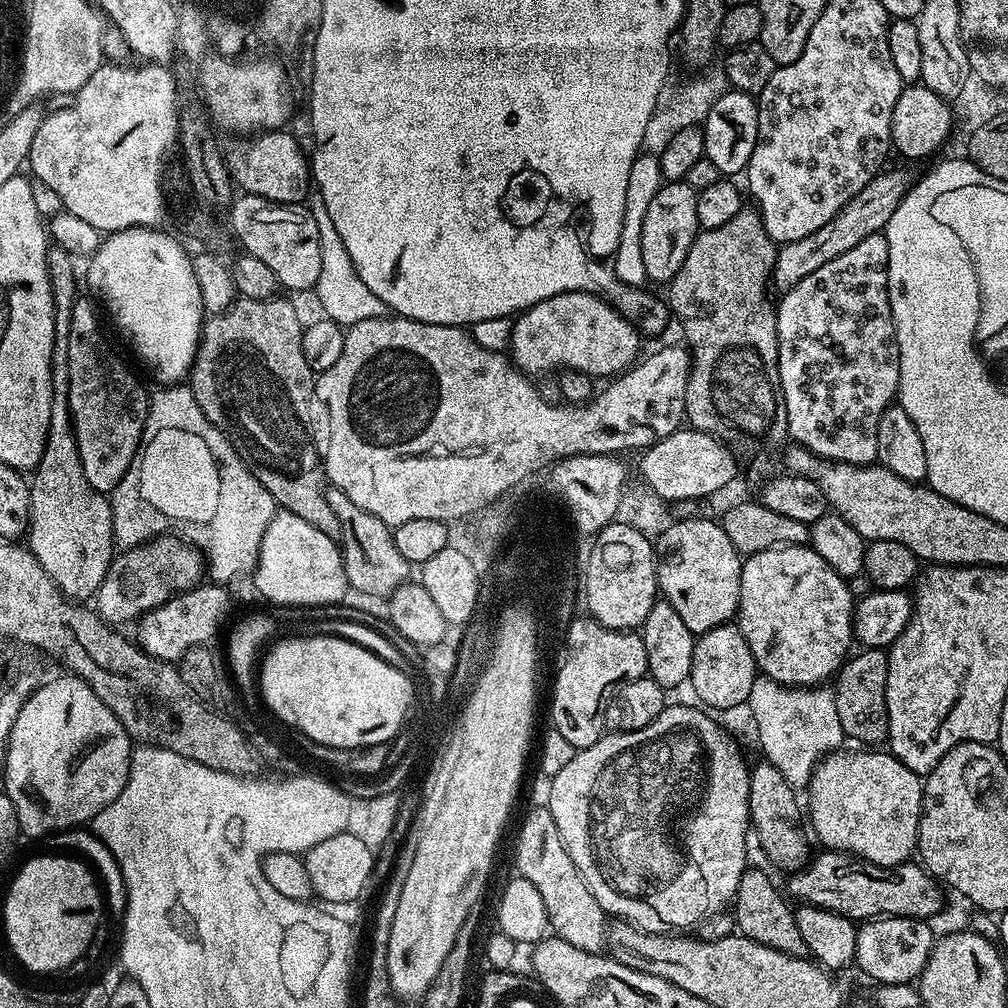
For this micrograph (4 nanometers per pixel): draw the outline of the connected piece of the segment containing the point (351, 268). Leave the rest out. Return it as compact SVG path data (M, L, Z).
M319 194L311 197L310 211L314 222L318 222L318 238L322 246L322 274L318 276L314 295L324 307L323 315L341 326L351 326L385 315L386 307L382 298L378 298L378 294L374 294L374 290L370 290L366 282L362 282L350 254L346 252L346 246L342 246L342 237L339 236L338 230L334 230L334 222L326 210L326 202L322 202Z

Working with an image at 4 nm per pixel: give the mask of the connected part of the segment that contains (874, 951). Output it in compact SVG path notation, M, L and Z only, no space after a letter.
M882 916L863 921L856 930L855 967L860 967L877 985L911 985L932 953L934 935L930 925L928 920L915 920L909 916Z

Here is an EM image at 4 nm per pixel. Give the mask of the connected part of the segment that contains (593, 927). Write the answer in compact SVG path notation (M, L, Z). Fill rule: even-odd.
M540 806L525 818L524 825L520 828L520 837L516 840L516 868L519 875L538 886L538 892L546 902L551 931L559 939L570 942L570 946L578 946L578 950L599 953L605 951L610 940L609 917L602 906L598 906L594 894L574 866L547 807Z

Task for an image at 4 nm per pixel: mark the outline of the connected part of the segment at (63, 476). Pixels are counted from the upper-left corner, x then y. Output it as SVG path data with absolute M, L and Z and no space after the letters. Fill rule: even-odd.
M52 396L46 446L30 476L27 536L28 551L52 579L61 596L72 602L95 597L114 555L112 506L109 497L94 490L86 478L72 427L72 412L70 409L64 412L64 400L60 400L60 396Z

